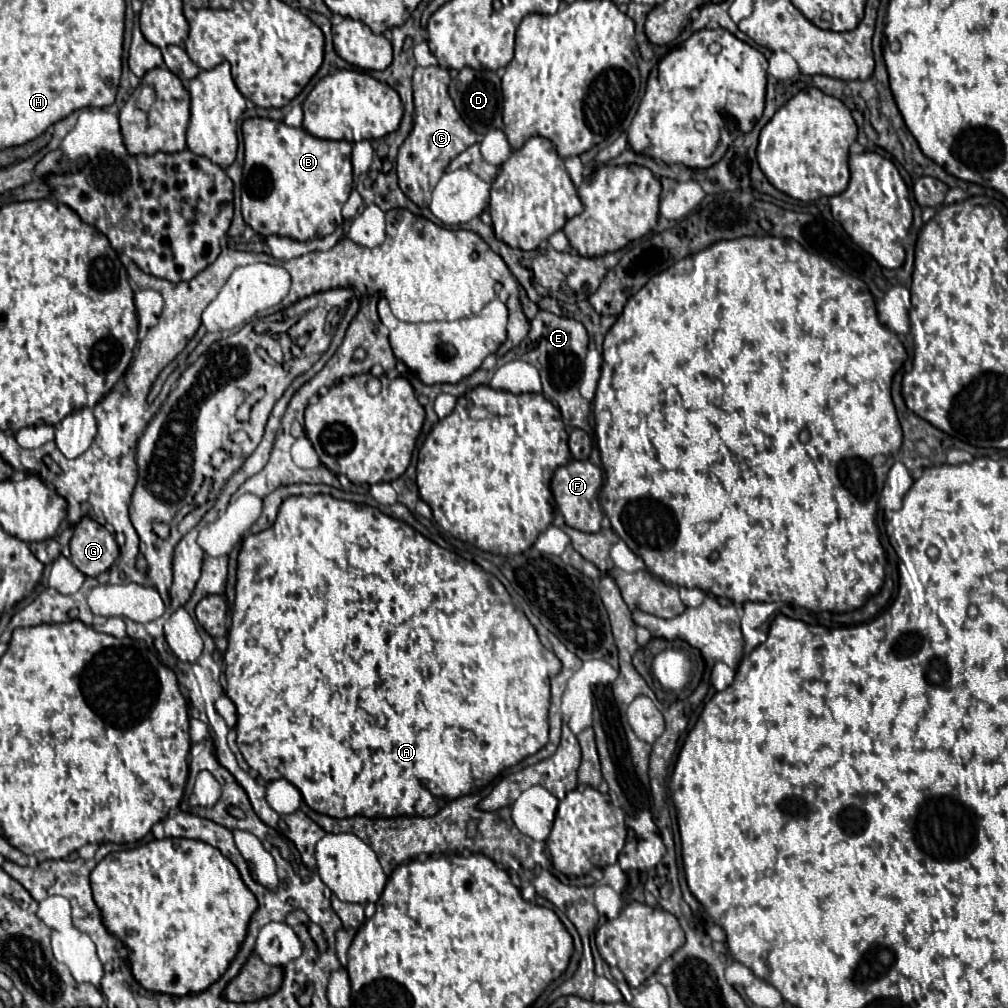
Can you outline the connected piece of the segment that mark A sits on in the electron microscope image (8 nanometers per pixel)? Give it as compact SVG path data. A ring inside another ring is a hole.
M316 494L312 498L306 496L290 496L282 502L276 522L258 532L258 534L250 534L244 538L240 552L238 552L238 572L236 572L236 600L234 600L234 610L232 610L232 626L228 632L228 650L224 654L224 662L226 662L226 696L234 702L236 706L236 744L238 750L242 752L244 760L248 762L248 766L252 770L258 772L258 776L264 782L272 782L278 778L288 780L290 784L294 784L302 798L306 800L306 804L326 816L332 818L346 818L346 816L368 816L368 818L390 818L390 816L434 816L438 810L442 810L446 804L450 804L452 800L472 794L474 786L484 786L490 780L494 780L500 772L504 772L506 768L518 764L520 760L524 760L526 756L536 754L540 748L546 746L548 742L548 708L550 708L550 678L556 676L562 668L562 662L554 656L554 652L550 652L548 648L542 646L534 626L528 622L528 618L518 612L512 606L510 594L506 592L504 584L492 576L490 572L482 570L478 564L460 558L458 554L440 548L438 544L430 542L428 538L424 538L420 532L416 532L412 526L408 526L402 520L390 518L386 514L382 514L378 508L366 506L366 504L354 504L354 502L344 502L344 500L336 500L332 496L324 496L324 494Z

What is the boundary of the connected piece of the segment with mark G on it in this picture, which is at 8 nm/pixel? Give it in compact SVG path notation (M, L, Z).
M84 516L70 540L70 560L86 576L106 572L118 558L118 544L114 536L96 520Z

